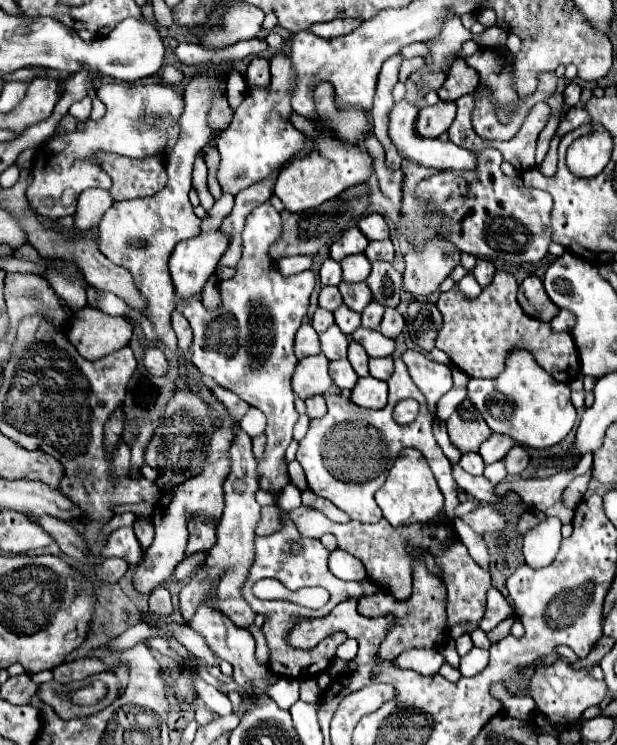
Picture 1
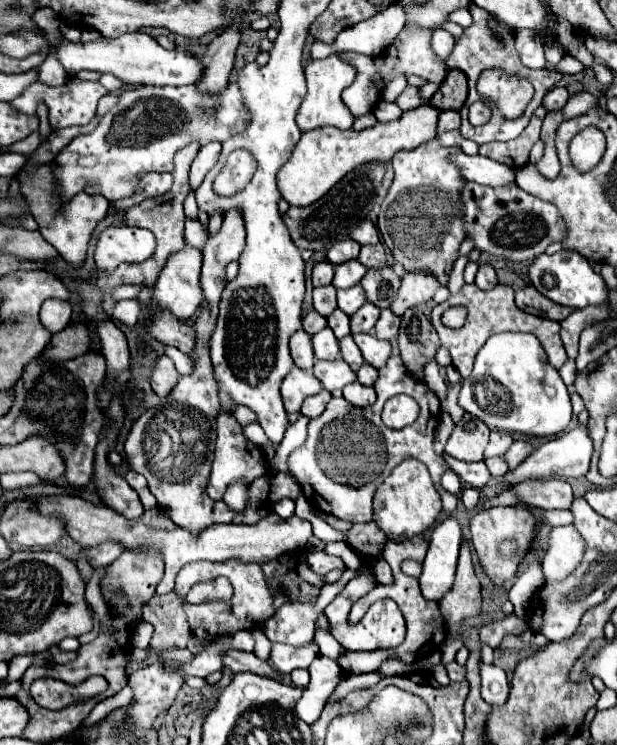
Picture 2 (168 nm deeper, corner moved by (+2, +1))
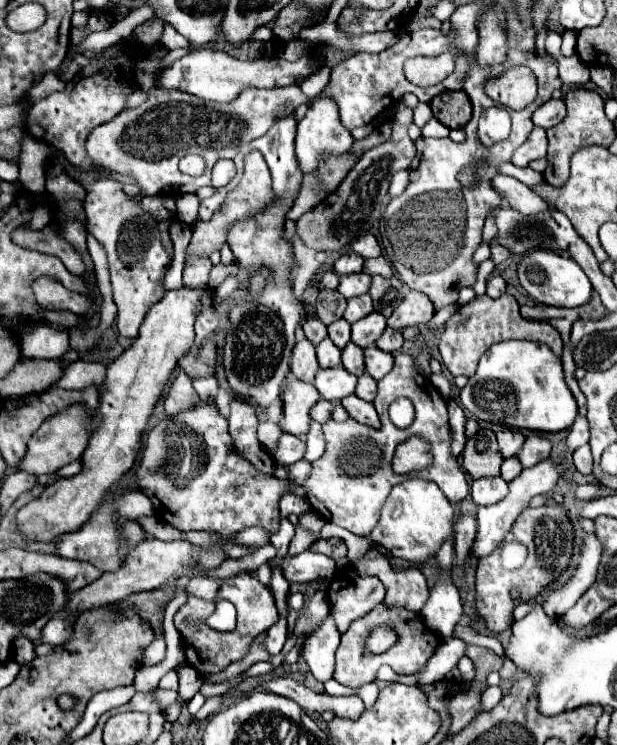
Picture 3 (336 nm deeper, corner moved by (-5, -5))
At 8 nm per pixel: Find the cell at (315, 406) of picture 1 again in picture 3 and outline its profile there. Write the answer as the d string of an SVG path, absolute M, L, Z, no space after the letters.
M318 400L312 406L312 410L310 410L310 418L316 420L316 422L320 422L320 424L324 424L326 420L330 420L332 410L334 410L334 404L330 400Z

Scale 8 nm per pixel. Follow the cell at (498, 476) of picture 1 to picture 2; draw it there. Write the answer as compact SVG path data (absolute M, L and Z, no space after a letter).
M501 456L499 458L489 458L489 460L485 460L485 464L487 464L487 468L489 468L493 478L503 478L507 474L507 470L509 470Z

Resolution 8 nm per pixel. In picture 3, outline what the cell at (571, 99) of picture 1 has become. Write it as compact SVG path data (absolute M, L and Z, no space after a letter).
M548 100L532 114L532 122L534 122L534 126L548 130L564 118L564 112L566 112L566 108L564 108L562 100Z

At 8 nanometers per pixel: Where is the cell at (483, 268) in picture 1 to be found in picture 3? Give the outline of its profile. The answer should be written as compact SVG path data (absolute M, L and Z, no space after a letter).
M490 276L488 278L488 290L486 294L492 298L500 298L506 292L506 282L502 276Z

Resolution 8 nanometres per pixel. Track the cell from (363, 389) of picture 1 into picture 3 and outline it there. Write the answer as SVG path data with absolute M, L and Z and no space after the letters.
M352 394L352 396L348 396L348 398L342 400L342 406L348 412L348 416L354 418L356 422L366 424L366 426L372 426L372 428L378 428L380 426L380 420L378 420L378 414L376 414L372 402L360 400L358 396Z

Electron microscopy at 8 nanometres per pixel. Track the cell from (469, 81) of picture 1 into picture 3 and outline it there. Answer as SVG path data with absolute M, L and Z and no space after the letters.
M442 92L430 102L432 114L450 130L464 128L472 116L472 106L466 92Z

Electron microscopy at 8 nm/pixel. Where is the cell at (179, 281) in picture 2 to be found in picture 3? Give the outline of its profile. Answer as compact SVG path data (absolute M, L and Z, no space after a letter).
M180 288L166 292L164 300L150 308L134 344L108 366L106 394L102 394L102 402L98 406L100 422L80 458L82 470L76 476L58 478L54 484L46 486L40 498L20 508L16 516L18 530L26 538L52 542L56 536L60 536L60 532L80 528L80 524L84 524L84 520L88 520L88 516L104 500L106 492L132 468L156 402L160 400L178 360L194 344L194 322L196 312L200 310L202 294L204 288Z

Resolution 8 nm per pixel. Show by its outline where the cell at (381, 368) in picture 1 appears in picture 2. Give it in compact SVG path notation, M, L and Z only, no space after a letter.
M363 364L363 366L359 368L359 372L357 372L357 380L359 380L361 384L365 384L365 386L373 386L375 380L377 380L377 370L375 370L373 366Z

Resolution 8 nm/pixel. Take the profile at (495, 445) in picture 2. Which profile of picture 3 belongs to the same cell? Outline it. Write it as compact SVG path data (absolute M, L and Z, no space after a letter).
M502 430L496 434L496 438L498 438L498 446L500 446L500 452L504 458L516 456L526 440L526 436L522 432L516 432L516 430Z

